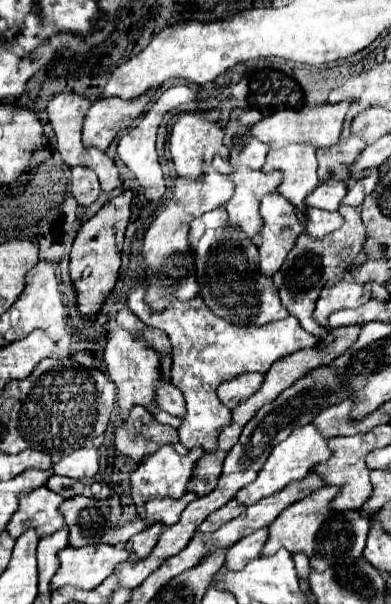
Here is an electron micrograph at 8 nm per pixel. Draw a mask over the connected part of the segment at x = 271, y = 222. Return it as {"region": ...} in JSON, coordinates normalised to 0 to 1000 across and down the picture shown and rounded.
{"region":[[[693,320],[668,333],[668,356],[678,376],[662,389],[668,392],[662,445],[683,459],[693,459],[719,445],[760,392],[780,382],[749,346],[754,343],[714,320]]]}

